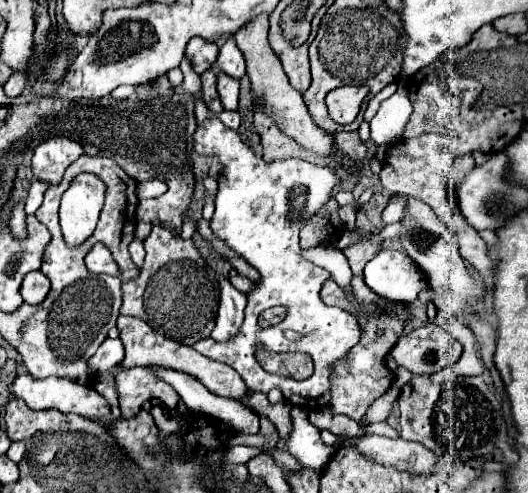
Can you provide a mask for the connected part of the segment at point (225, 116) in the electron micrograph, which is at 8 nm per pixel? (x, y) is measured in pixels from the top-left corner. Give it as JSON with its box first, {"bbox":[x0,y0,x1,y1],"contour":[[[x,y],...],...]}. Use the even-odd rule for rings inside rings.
{"bbox":[218,111,241,130],"contour":[[[222,111],[218,119],[230,129],[238,130],[240,127],[241,119],[237,111]]]}

